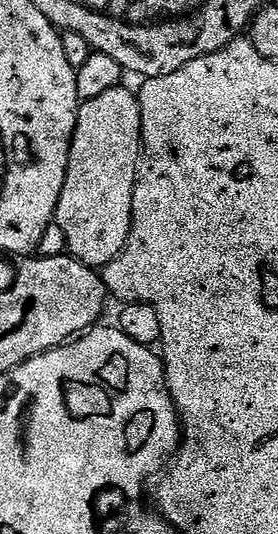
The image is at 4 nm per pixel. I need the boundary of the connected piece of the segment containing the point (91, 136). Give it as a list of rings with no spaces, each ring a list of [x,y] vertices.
[[[119,86],[108,90],[108,94],[100,94],[100,98],[81,101],[64,190],[58,203],[56,228],[66,239],[65,251],[95,270],[105,269],[126,249],[134,225],[134,187],[138,184],[140,165],[144,160],[142,107],[135,89],[126,87]]]

